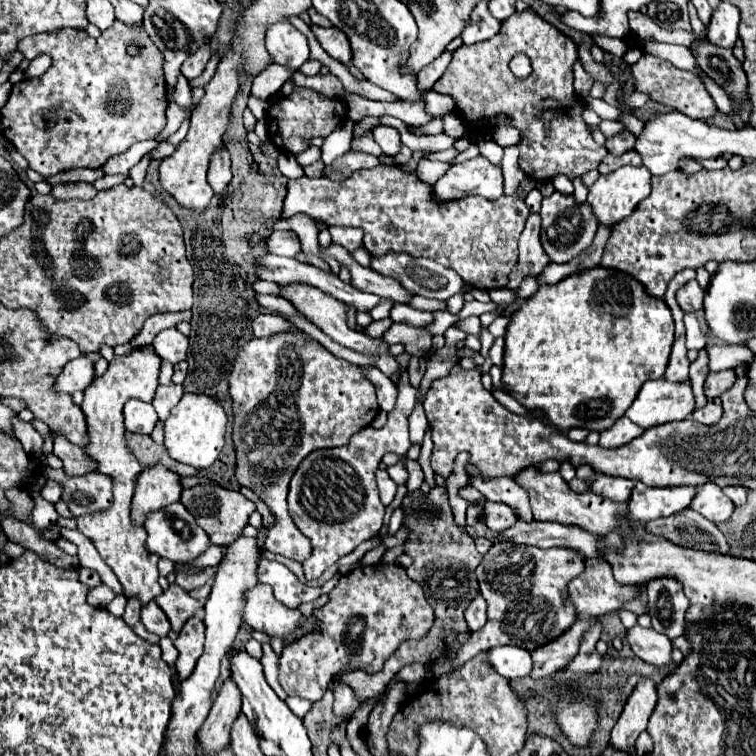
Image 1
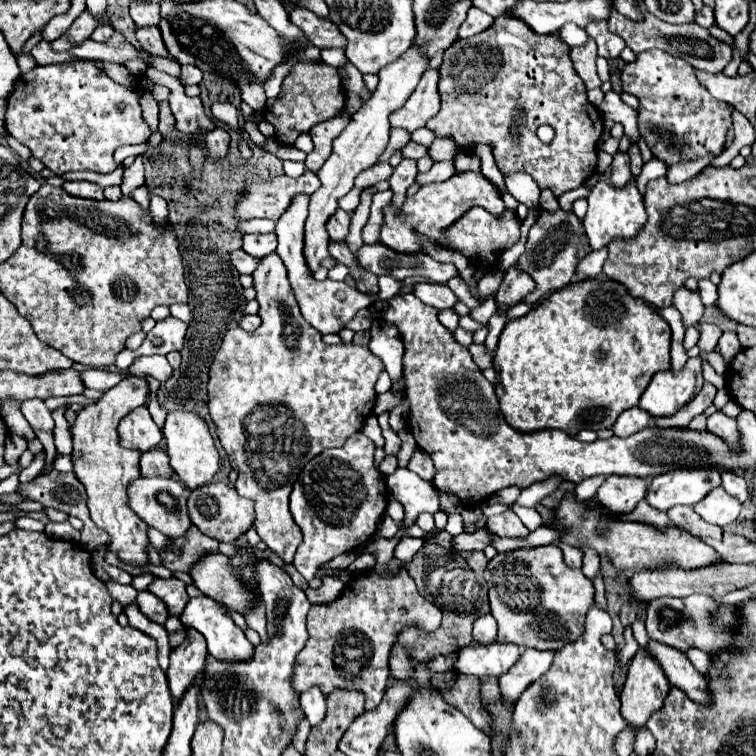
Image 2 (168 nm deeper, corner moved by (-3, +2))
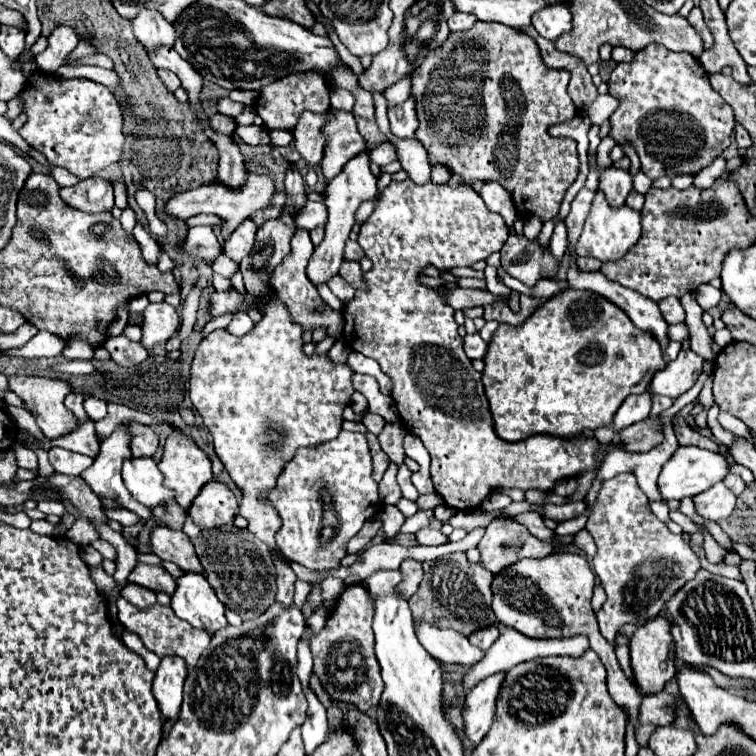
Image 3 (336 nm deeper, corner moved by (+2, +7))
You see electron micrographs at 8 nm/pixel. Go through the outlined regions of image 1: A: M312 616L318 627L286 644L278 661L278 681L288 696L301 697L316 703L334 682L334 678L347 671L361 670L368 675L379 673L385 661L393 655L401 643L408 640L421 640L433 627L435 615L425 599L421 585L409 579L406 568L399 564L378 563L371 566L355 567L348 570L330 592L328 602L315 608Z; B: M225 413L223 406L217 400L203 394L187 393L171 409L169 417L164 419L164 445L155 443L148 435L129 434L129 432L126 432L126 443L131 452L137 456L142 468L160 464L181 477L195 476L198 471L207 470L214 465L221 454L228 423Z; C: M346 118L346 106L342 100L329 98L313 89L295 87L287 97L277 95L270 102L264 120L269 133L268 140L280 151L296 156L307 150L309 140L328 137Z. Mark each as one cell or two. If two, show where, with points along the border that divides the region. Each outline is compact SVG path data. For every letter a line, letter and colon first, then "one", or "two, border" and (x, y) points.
A: one
B: two, border (164, 445), (166, 453), (175, 461), (190, 465), (198, 470)
C: one

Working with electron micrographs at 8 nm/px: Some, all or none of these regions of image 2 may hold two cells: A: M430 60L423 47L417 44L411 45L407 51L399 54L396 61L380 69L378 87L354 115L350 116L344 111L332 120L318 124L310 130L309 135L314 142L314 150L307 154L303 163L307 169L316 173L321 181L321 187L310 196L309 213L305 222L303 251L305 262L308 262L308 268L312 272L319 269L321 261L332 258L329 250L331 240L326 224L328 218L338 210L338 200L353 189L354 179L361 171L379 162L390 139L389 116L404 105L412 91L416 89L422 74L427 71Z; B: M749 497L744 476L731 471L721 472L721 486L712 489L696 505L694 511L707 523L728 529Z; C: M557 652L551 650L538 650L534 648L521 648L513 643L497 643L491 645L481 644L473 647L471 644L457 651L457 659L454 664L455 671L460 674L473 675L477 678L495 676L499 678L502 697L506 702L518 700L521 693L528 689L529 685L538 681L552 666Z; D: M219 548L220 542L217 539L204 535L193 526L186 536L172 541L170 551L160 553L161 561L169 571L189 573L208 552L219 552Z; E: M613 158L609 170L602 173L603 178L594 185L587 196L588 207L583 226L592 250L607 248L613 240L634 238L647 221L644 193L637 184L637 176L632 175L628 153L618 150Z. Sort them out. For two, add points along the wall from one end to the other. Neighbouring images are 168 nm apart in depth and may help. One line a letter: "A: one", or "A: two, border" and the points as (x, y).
A: two, border (351, 116), (347, 124), (333, 140), (330, 154), (316, 173)
B: two, border (721, 486), (731, 494), (741, 503)
C: two, border (523, 648), (516, 662), (498, 677)
D: one
E: two, border (610, 169), (608, 179), (617, 186), (623, 185), (632, 175)

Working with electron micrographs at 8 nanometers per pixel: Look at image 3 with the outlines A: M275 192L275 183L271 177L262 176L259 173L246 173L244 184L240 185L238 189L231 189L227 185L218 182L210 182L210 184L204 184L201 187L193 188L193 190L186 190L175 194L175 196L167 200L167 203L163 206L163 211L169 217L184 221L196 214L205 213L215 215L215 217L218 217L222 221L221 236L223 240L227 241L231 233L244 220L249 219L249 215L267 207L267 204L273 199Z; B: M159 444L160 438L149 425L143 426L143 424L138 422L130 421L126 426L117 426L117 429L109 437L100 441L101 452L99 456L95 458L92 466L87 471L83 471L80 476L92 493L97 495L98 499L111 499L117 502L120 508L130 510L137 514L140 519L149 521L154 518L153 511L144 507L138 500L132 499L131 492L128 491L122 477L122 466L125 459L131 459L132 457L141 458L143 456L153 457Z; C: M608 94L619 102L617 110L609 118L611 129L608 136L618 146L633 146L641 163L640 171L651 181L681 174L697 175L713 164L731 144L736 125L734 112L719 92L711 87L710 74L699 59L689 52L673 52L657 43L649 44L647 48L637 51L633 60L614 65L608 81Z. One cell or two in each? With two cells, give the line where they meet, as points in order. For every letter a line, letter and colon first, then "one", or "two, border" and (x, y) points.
A: one
B: two, border (126, 425), (129, 441), (132, 456)
C: one

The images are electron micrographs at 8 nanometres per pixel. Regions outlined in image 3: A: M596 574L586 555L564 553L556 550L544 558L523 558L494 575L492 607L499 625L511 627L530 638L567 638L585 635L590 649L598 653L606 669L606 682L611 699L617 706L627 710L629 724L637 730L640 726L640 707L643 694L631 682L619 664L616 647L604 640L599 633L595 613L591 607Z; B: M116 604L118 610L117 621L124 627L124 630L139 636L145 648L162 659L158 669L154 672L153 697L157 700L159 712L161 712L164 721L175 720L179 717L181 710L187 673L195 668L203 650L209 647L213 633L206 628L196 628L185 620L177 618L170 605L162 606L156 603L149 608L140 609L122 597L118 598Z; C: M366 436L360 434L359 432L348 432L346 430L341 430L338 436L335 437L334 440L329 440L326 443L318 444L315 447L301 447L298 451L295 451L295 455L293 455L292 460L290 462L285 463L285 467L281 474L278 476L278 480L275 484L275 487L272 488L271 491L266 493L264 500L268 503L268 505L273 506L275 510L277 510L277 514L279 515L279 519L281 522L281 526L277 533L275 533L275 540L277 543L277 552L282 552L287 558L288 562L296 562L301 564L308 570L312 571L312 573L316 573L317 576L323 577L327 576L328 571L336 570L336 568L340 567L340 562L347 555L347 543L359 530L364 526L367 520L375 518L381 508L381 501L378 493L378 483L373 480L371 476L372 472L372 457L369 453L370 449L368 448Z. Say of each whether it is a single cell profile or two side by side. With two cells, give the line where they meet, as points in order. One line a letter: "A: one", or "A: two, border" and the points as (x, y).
A: one
B: two, border (161, 658), (167, 655), (177, 655), (183, 660), (187, 671)
C: one

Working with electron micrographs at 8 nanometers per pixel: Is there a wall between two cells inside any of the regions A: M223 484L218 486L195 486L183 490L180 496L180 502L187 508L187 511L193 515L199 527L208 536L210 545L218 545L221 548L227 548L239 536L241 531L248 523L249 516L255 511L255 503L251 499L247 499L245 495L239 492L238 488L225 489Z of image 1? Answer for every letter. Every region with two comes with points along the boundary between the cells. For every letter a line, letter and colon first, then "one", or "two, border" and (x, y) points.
A: one

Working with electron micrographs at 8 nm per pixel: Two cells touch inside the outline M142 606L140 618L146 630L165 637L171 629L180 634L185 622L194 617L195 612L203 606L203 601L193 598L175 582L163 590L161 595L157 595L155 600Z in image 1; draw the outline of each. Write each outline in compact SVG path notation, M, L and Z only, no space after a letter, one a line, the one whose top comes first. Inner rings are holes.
M177 582L171 583L167 590L163 590L161 595L157 595L155 603L167 615L171 629L178 634L185 622L190 617L194 617L195 612L203 606L202 600L193 598Z
M155 600L149 601L149 603L142 604L142 611L140 612L140 618L146 630L159 637L167 636L171 627L167 619L167 615L158 607Z

